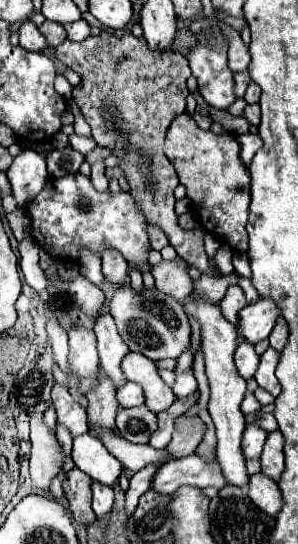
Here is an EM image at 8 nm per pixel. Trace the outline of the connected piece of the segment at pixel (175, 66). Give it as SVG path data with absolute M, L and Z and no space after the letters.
M105 31L99 37L91 35L79 43L67 39L55 49L55 55L61 63L71 67L81 77L81 85L73 89L73 101L79 105L85 121L91 125L91 135L97 141L97 145L115 143L113 155L117 155L121 159L121 167L129 181L131 193L135 195L141 211L145 213L147 223L159 225L165 231L171 247L177 251L177 255L187 265L197 267L205 275L217 275L203 249L203 233L191 233L177 225L177 215L173 211L173 205L175 205L173 189L179 185L179 179L177 179L177 173L175 173L171 161L163 153L163 139L165 139L165 133L167 133L171 121L179 113L185 113L185 99L189 95L187 77L191 75L187 59L175 51L151 51L147 47L145 39L137 39L131 33L127 33L123 37L115 37Z

